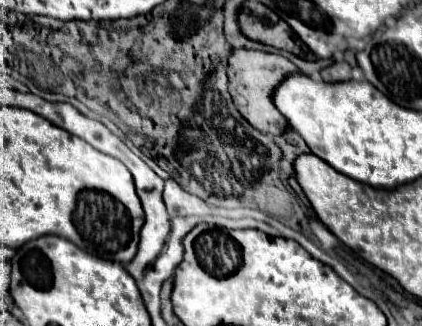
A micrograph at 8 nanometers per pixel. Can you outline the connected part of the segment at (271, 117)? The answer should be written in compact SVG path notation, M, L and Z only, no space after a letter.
M238 48L238 50L232 50L232 54L228 56L226 74L228 74L228 90L234 100L234 106L260 132L282 134L288 126L284 116L280 112L276 112L276 108L272 104L272 92L284 80L284 76L288 72L296 72L296 66L278 54L266 54L266 52Z

